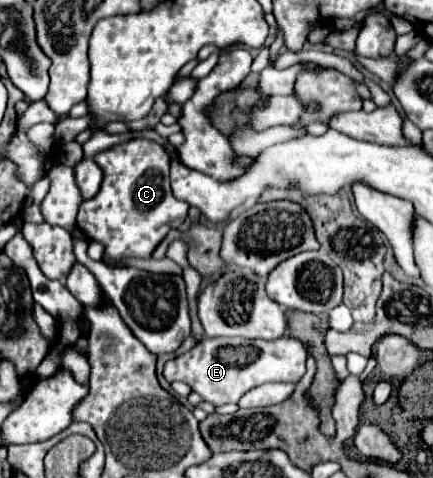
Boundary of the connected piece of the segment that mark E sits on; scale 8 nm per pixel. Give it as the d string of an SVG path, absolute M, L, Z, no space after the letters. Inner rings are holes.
M204 336L192 350L168 360L164 364L164 378L168 382L186 382L202 400L214 406L238 402L244 392L266 382L292 382L304 376L308 352L300 340L282 336L278 340L246 340L246 338L208 338Z

